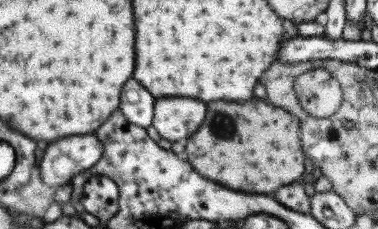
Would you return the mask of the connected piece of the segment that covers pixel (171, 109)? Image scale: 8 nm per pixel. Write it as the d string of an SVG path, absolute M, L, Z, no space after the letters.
M192 98L155 100L152 126L170 143L186 141L198 130L206 114L206 104Z

